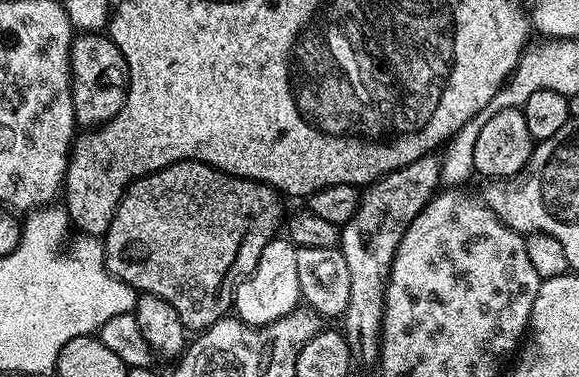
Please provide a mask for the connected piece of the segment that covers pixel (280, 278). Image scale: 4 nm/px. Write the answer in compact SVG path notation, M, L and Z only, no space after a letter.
M275 236L264 244L256 268L238 285L234 293L233 313L249 326L263 326L280 316L288 316L300 305L300 276L296 272L296 252L298 247L286 236Z

